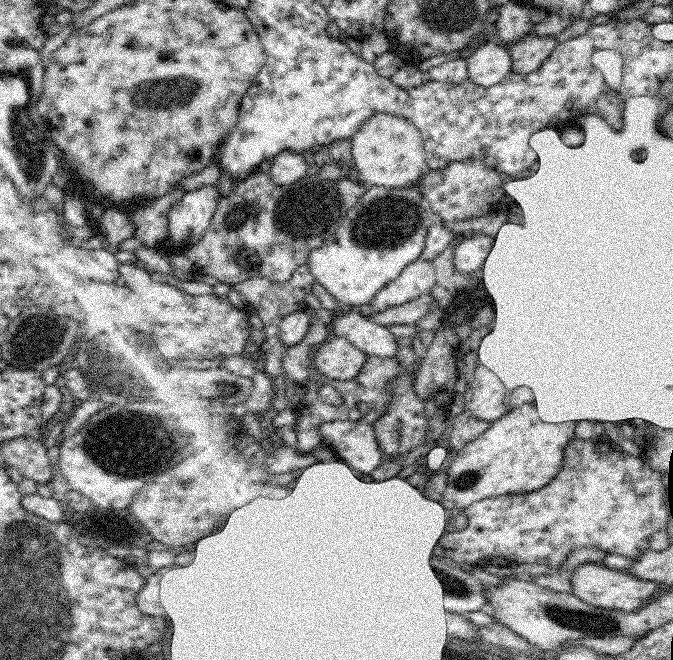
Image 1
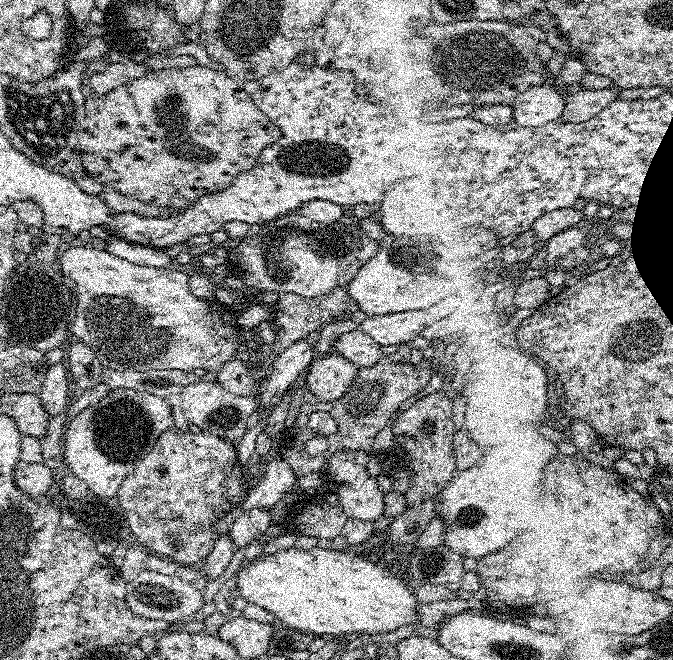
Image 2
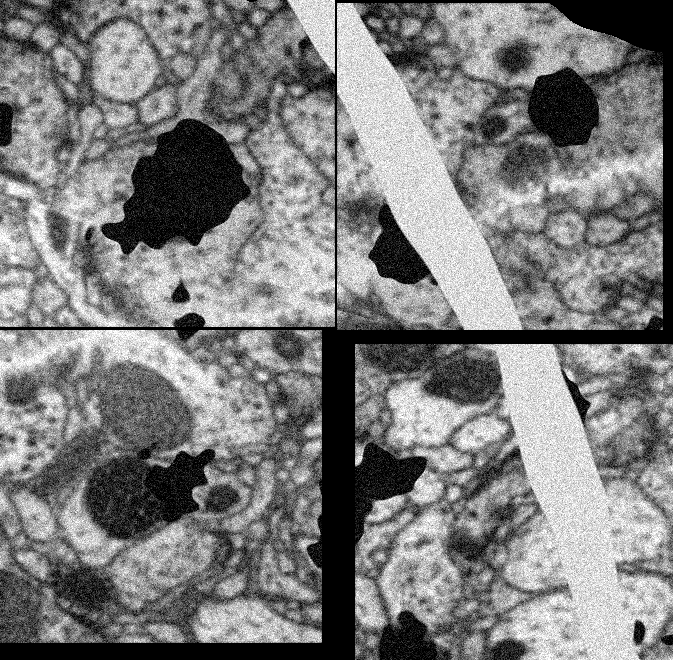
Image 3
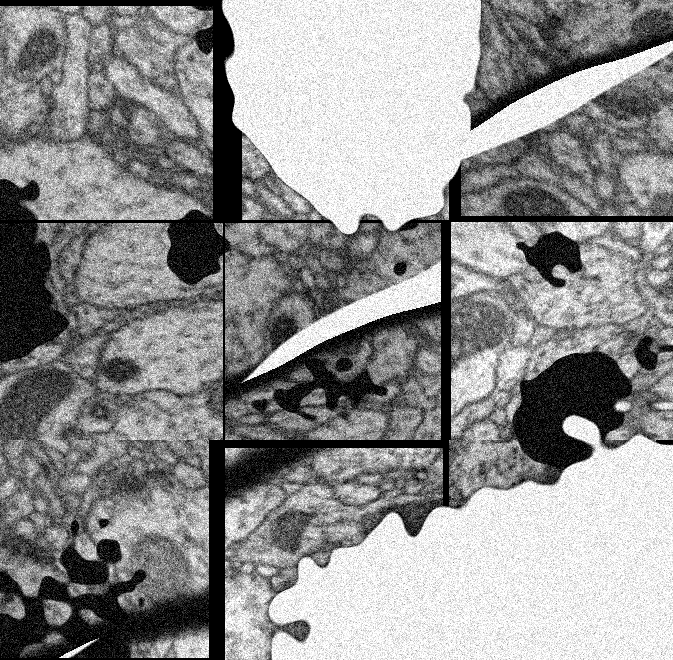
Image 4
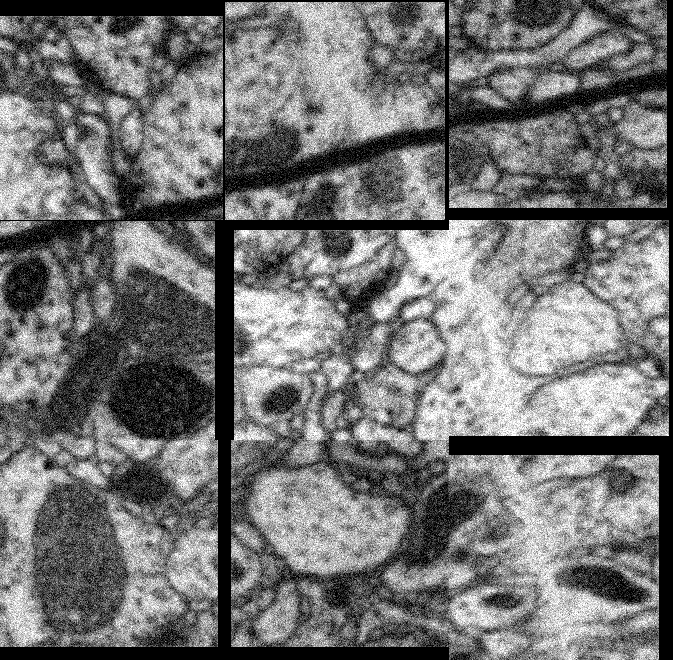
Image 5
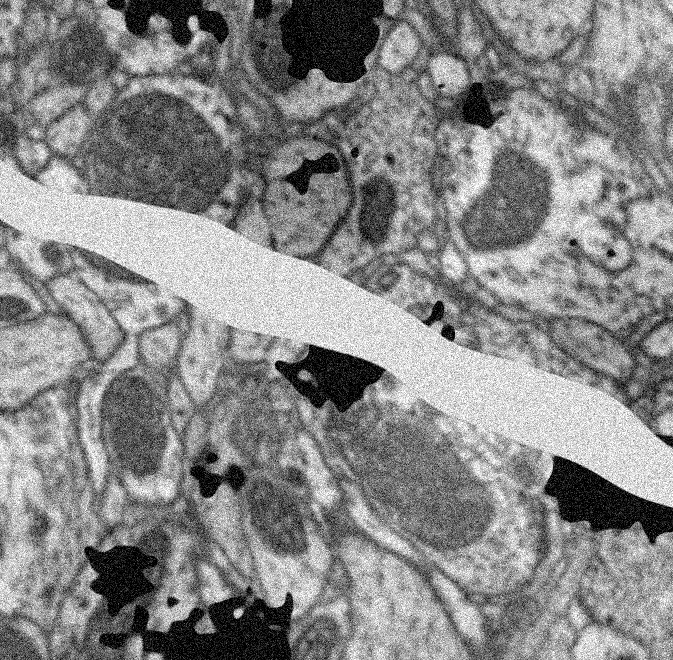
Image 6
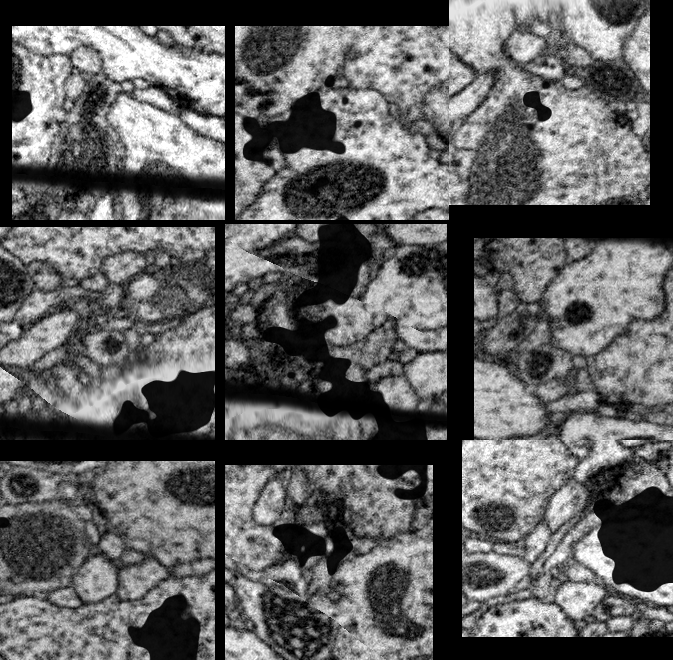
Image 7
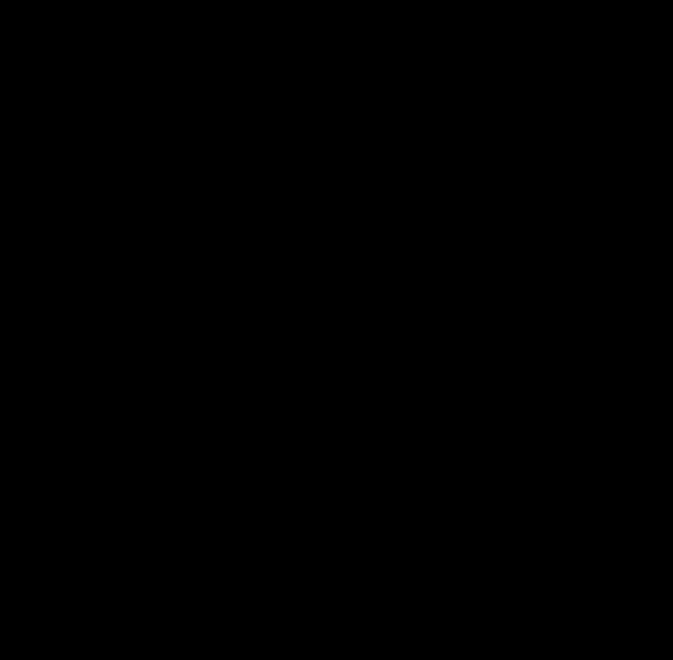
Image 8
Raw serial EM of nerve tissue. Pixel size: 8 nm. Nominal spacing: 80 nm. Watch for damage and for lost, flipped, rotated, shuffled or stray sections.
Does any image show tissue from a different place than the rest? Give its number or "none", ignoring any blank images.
6

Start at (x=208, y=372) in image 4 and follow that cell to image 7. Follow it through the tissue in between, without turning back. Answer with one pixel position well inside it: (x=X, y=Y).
(x=589, y=305)

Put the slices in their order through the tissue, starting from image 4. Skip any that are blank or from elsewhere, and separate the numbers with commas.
4, 5, 3, 1, 2, 7

